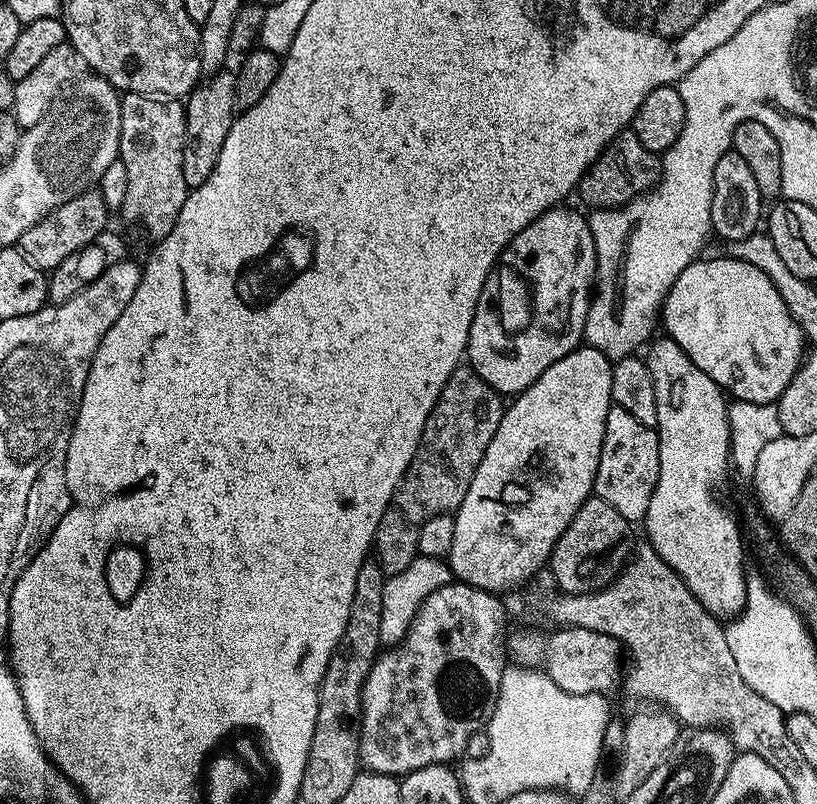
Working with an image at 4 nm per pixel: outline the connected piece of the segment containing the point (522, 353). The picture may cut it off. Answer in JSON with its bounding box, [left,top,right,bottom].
[467,206,598,394]

